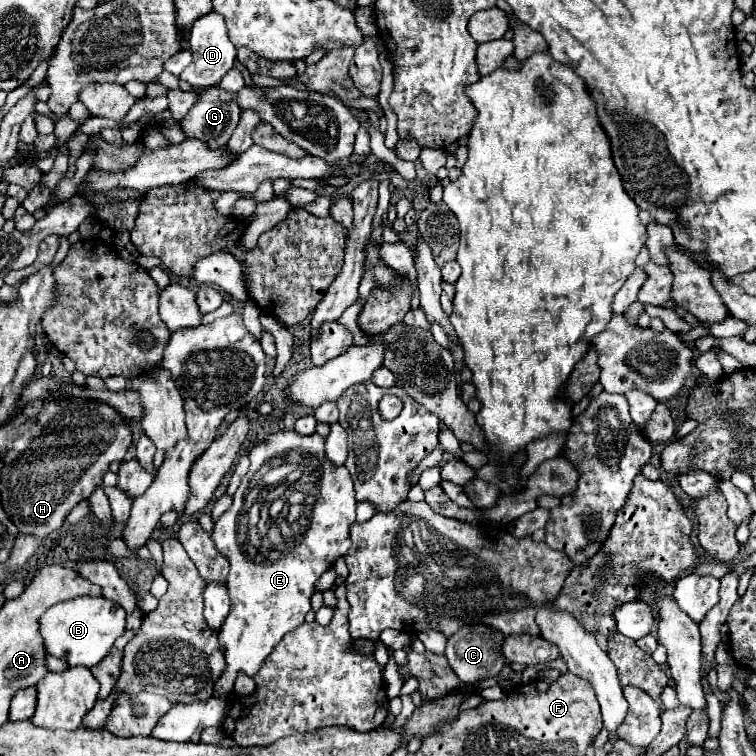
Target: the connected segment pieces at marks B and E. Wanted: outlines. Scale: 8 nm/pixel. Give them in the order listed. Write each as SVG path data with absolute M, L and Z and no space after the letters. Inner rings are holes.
M80 596L76 600L66 600L52 606L40 618L40 636L44 640L44 648L50 656L66 660L68 666L96 666L112 648L116 638L126 630L126 612L120 604L112 600L104 600L102 596Z
M294 430L292 432L276 432L276 434L268 436L264 442L256 444L250 450L250 470L242 478L242 484L240 484L240 488L234 494L234 504L216 520L214 534L212 534L212 540L216 542L216 546L220 548L220 552L224 552L228 556L228 560L230 560L230 574L228 574L228 580L226 580L226 588L228 588L228 596L230 596L230 604L232 604L228 620L224 620L224 628L218 634L220 650L222 650L224 660L226 660L226 670L222 672L222 676L214 684L214 692L212 692L214 698L228 698L228 696L232 696L238 672L244 672L246 676L254 676L262 668L264 660L274 650L274 646L284 638L284 634L290 632L290 630L294 630L296 626L300 626L304 622L304 616L310 610L310 596L314 594L314 582L322 576L322 572L326 572L330 568L330 564L336 562L336 558L344 556L348 552L348 548L350 548L350 526L354 524L354 520L356 520L356 498L354 498L352 478L348 476L348 470L344 466L332 464L326 458L326 454L324 454L324 438L320 434L314 432L312 436L302 436L302 434L294 432ZM294 504L302 504L302 512L300 512L298 520L294 520L294 522L288 524L286 516L284 516L284 510L290 508L290 506L294 506Z

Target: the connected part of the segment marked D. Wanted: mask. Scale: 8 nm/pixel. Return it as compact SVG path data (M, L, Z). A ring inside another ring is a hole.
M210 12L202 18L198 18L190 30L190 52L192 52L192 64L180 74L182 80L190 82L192 86L214 86L222 80L222 76L234 66L236 60L236 46L228 40L224 18L216 12Z

